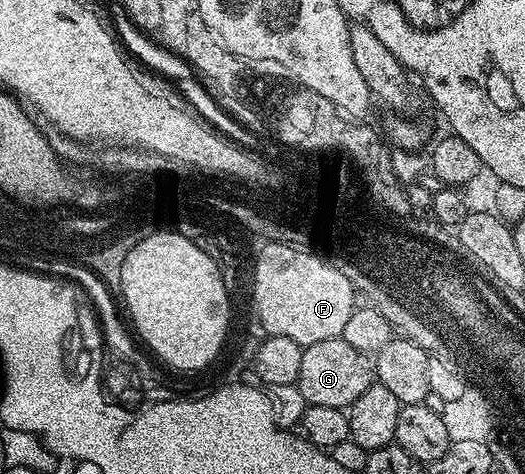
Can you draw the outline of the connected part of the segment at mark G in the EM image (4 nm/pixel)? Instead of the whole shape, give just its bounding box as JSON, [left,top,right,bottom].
[297,337,375,409]

